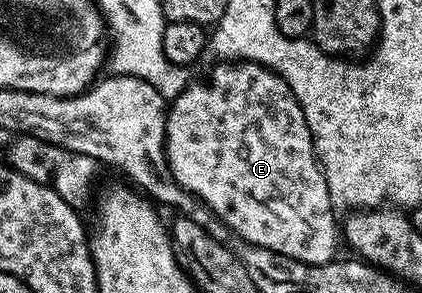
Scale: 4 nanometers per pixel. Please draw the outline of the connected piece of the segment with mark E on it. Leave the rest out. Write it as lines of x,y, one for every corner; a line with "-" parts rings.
243,61
241,63
218,63
215,69
203,81
191,80
178,97
169,102
166,115
166,161
170,164
172,175
181,189
187,189
194,196
201,199
212,212
222,220
228,228
245,241
252,241
260,247
268,247
268,251
276,251
280,255
288,255
297,261
309,265
326,265
335,260
340,245
340,225
334,222
336,205
329,201
328,183
322,174
322,166
318,164
318,157
314,153
314,140
308,131
308,123
304,119
304,111
300,111
300,103
296,103
296,95
292,95
292,87
283,77
265,69
257,61

